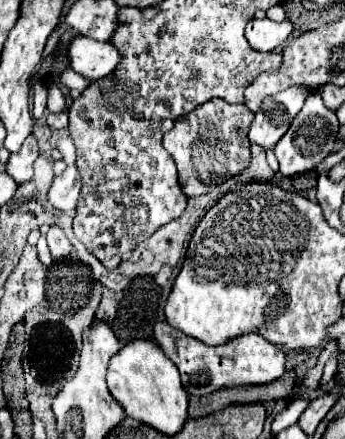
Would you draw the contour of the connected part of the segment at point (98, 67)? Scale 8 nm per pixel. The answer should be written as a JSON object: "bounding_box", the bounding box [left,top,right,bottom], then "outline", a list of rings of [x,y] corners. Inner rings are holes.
{"bounding_box":[69,35,121,81],"outline":[[[85,35],[73,39],[69,47],[71,69],[81,73],[89,81],[103,79],[121,61],[121,55],[111,47],[111,43],[99,43]]]}

